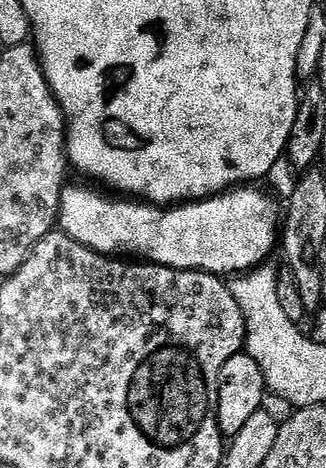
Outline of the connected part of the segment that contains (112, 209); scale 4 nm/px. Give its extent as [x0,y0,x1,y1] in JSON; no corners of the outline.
[58,184,282,279]

